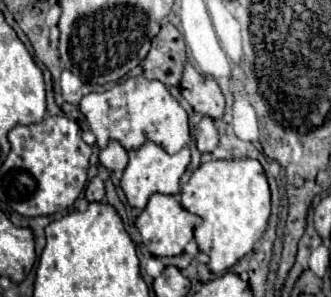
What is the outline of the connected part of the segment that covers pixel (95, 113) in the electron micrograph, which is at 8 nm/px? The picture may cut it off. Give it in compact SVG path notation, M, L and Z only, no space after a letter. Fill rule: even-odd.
M144 76L128 78L106 92L86 94L80 100L80 112L94 132L98 148L104 148L108 140L118 140L126 150L130 150L146 140L152 140L168 154L176 154L190 142L186 110L176 102L176 98L172 98L162 82L148 82Z

